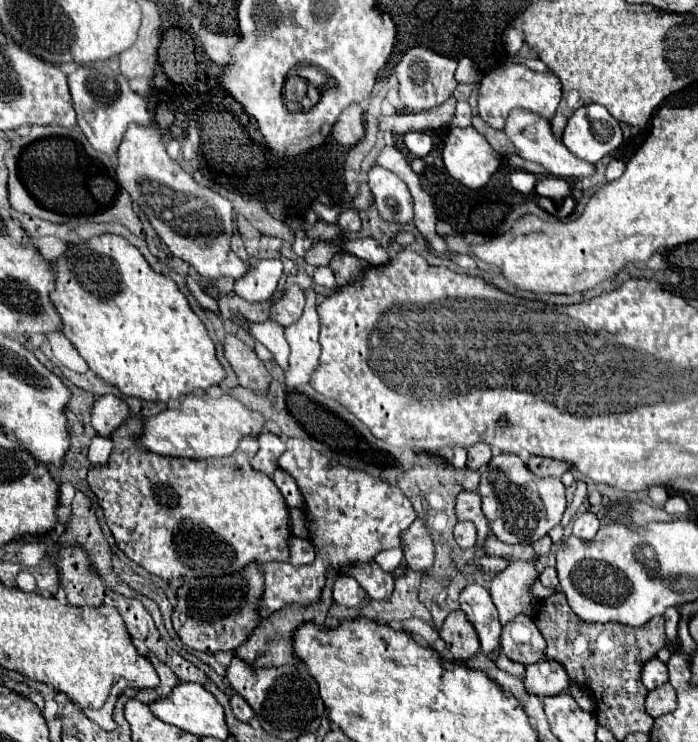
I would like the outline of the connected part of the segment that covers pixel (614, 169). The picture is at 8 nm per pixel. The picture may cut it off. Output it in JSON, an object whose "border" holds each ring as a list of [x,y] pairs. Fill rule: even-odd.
{"border":[[[611,160],[607,170],[605,170],[605,178],[615,180],[615,178],[619,178],[623,174],[623,170],[625,170],[625,164],[621,160]]]}

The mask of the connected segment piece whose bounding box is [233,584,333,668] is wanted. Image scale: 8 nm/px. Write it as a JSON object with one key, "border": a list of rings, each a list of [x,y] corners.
{"border":[[[329,584],[323,588],[321,598],[317,602],[313,602],[311,606],[287,604],[283,610],[277,610],[269,618],[265,618],[251,632],[251,638],[247,638],[239,648],[233,650],[233,656],[241,658],[243,662],[247,662],[253,668],[275,668],[275,666],[283,666],[283,664],[291,664],[291,662],[297,664],[297,660],[293,658],[293,650],[291,650],[291,634],[293,634],[293,630],[303,622],[315,622],[317,626],[323,626],[331,604],[333,604],[333,598],[331,598],[331,586]]]}

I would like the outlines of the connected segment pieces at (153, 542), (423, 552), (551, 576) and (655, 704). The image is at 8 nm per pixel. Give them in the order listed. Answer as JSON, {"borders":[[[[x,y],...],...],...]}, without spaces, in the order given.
{"borders":[[[[129,416],[113,434],[113,450],[109,462],[103,466],[91,466],[87,482],[97,496],[97,502],[105,510],[105,520],[113,532],[117,546],[141,568],[149,570],[163,580],[173,578],[203,578],[231,574],[247,566],[251,560],[259,564],[289,558],[287,538],[291,536],[287,522],[285,500],[275,486],[275,482],[257,474],[249,460],[257,454],[257,438],[241,438],[239,448],[225,458],[213,460],[185,460],[159,456],[139,446],[139,436],[143,432],[143,418]]],[[[417,518],[403,532],[403,554],[405,564],[417,572],[427,572],[435,564],[433,538],[427,530],[427,524],[421,518]]],[[[545,568],[539,576],[541,584],[547,586],[547,588],[559,588],[559,582],[557,582],[557,570],[555,568]]],[[[665,682],[663,686],[651,690],[649,696],[647,696],[647,702],[645,702],[647,714],[651,718],[671,714],[675,710],[675,706],[677,706],[677,696],[675,696],[675,688],[669,682]]]]}

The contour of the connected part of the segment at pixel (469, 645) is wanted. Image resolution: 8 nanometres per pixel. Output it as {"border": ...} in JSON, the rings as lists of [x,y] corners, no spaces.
{"border":[[[461,610],[451,612],[445,618],[445,622],[439,630],[439,636],[445,640],[455,662],[465,662],[479,654],[481,646],[479,646],[475,628],[471,626],[471,622],[467,622],[467,616]]]}

